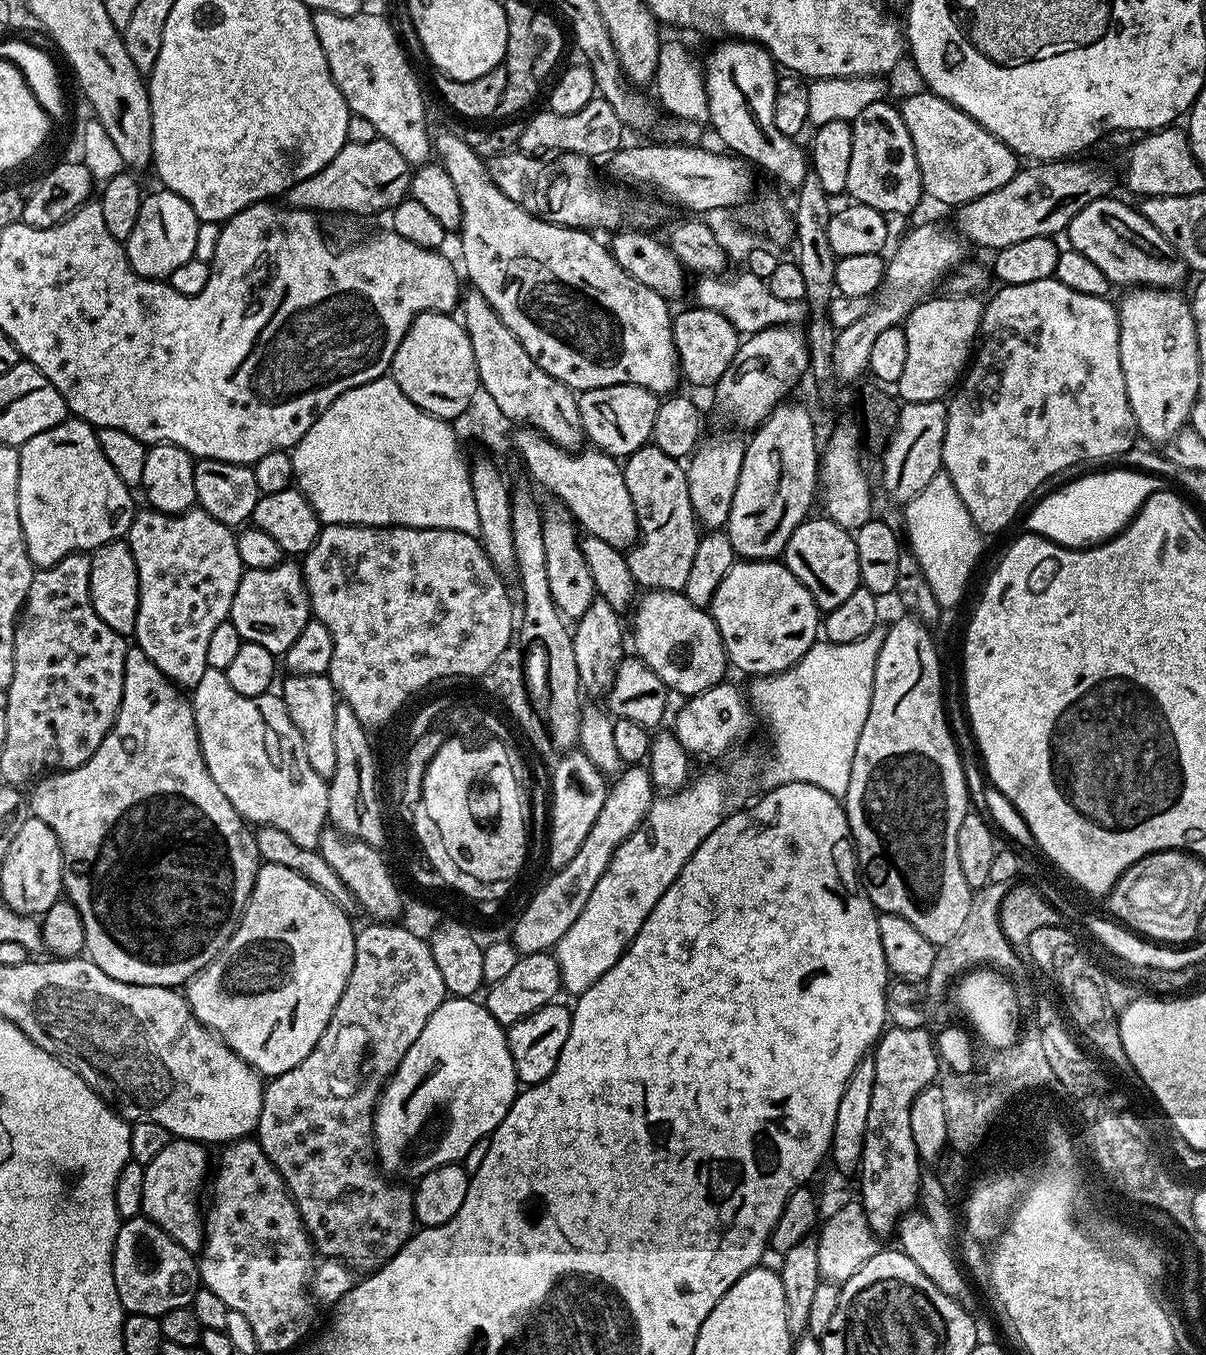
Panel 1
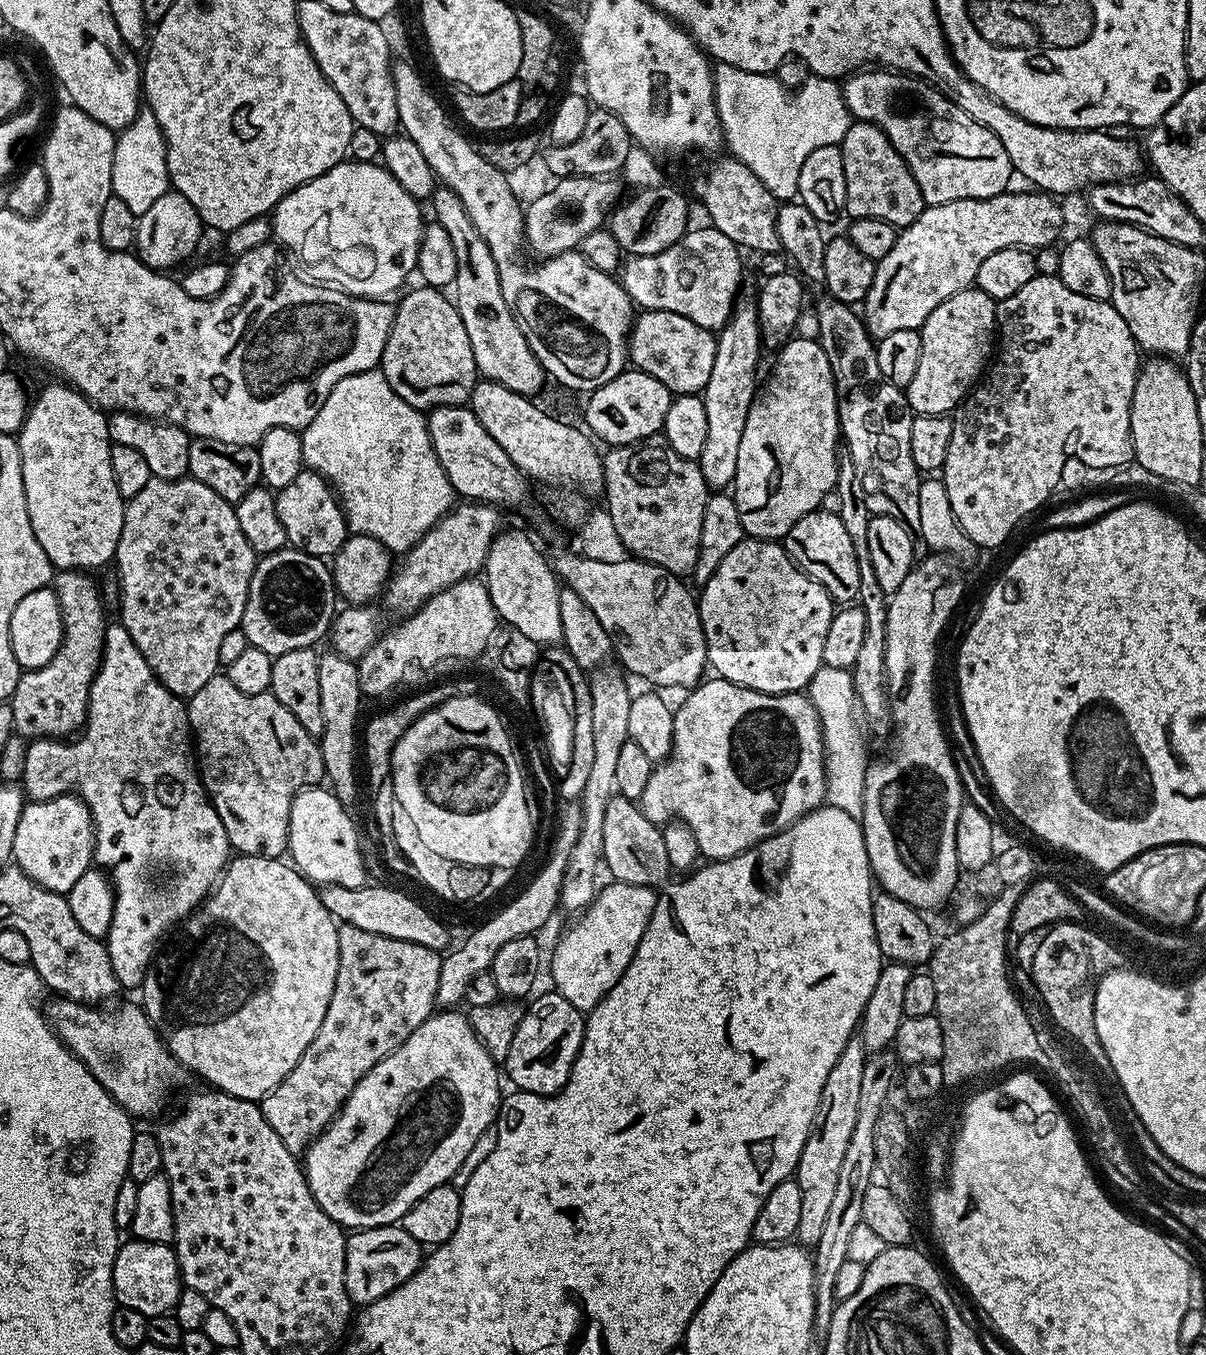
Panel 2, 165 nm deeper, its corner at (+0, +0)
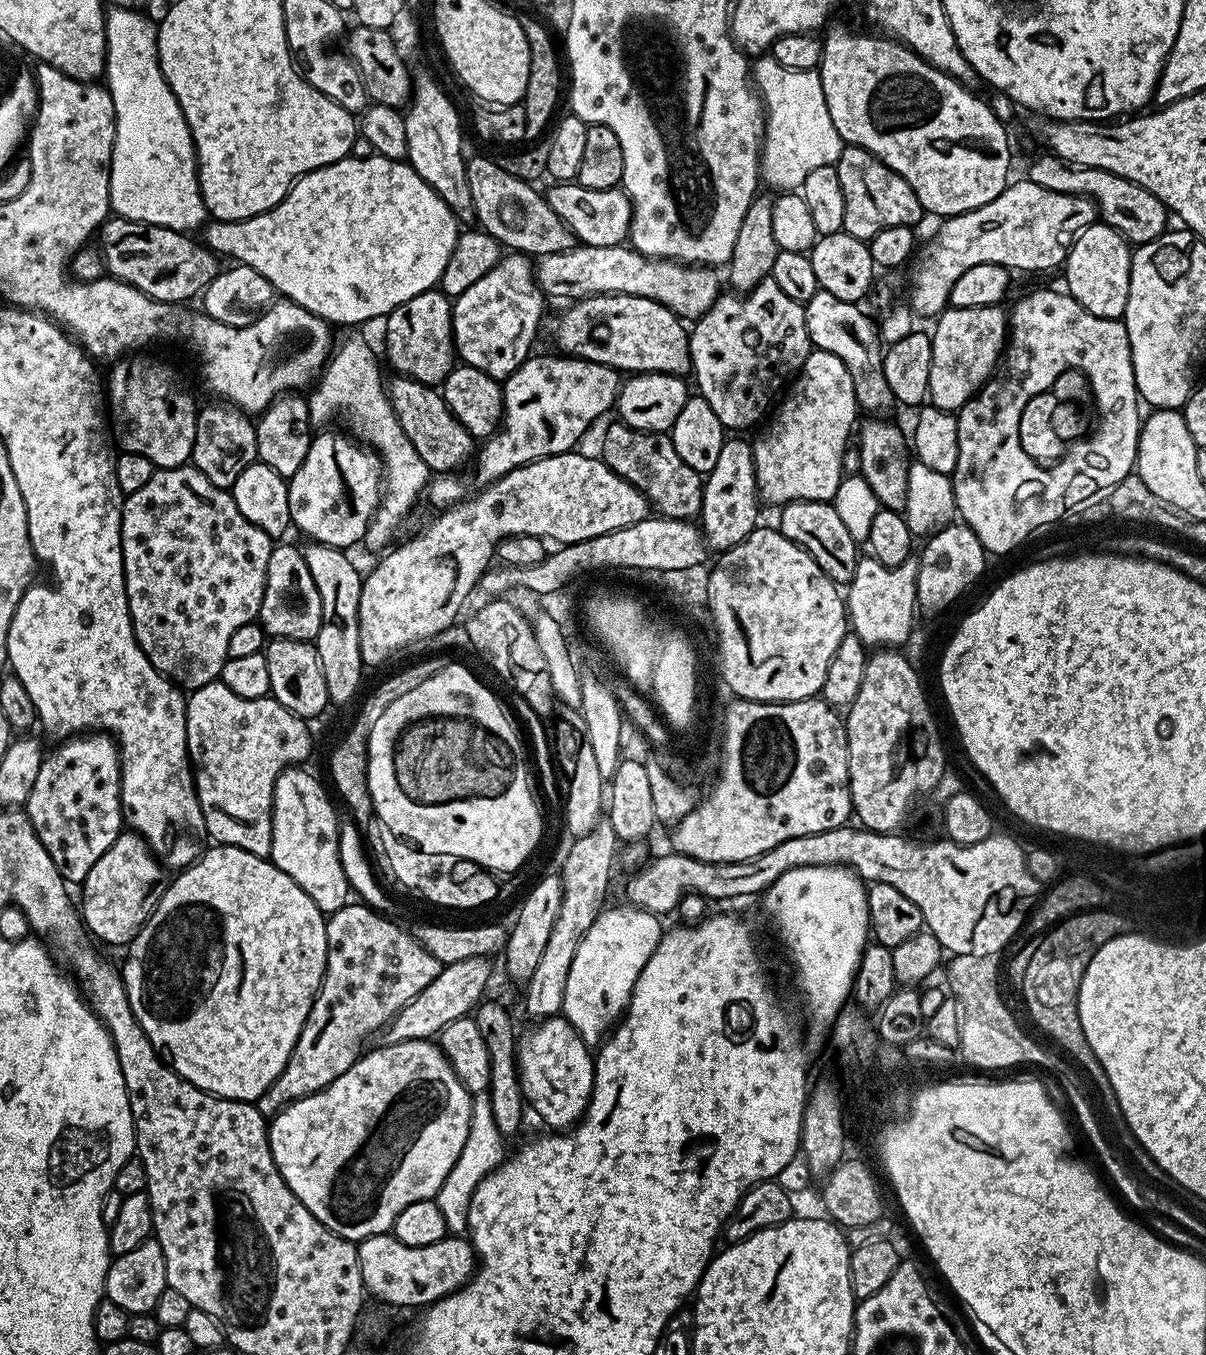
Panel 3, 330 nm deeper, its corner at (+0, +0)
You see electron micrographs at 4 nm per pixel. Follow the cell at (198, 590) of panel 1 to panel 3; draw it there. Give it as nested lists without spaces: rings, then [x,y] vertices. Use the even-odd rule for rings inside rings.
[[[194,466],[161,468],[150,478],[150,482],[146,482],[146,486],[134,490],[134,494],[125,496],[120,537],[122,538],[126,598],[138,646],[144,651],[146,658],[150,658],[154,670],[161,672],[167,680],[171,680],[181,689],[191,690],[206,686],[210,681],[219,677],[222,666],[228,661],[230,638],[233,634],[240,627],[253,623],[260,615],[262,598],[266,590],[268,567],[270,566],[270,554],[274,547],[273,537],[268,536],[266,530],[258,530],[258,526],[254,526],[254,522],[246,522],[246,518],[242,518],[242,510],[238,510],[238,506],[234,506],[231,491],[214,486],[214,482],[210,482],[210,478],[206,478],[206,474],[202,474]]]

